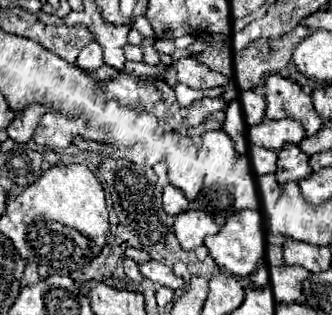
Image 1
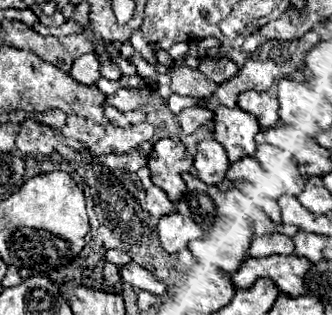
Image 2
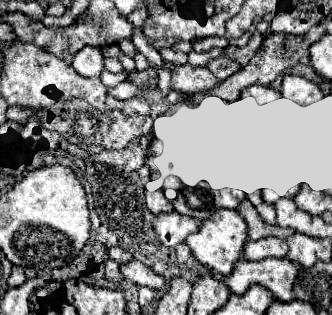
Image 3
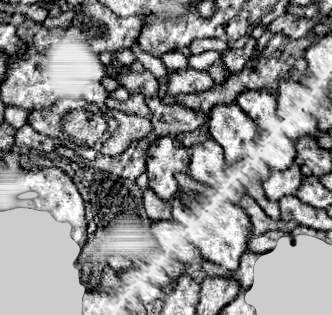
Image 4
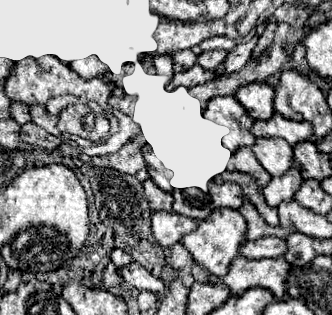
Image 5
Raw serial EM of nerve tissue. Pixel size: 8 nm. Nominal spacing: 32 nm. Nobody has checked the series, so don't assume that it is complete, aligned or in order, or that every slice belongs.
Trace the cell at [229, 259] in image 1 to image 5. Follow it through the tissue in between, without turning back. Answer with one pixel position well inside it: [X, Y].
[216, 243]

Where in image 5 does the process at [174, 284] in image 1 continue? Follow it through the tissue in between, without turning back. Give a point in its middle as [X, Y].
[134, 274]

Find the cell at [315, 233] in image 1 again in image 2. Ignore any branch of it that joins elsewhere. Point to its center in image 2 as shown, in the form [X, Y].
[293, 213]

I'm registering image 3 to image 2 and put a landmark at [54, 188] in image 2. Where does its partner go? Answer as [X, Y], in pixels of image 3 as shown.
[56, 181]

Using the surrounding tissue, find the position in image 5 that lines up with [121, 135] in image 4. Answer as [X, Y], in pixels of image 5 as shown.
[118, 135]

